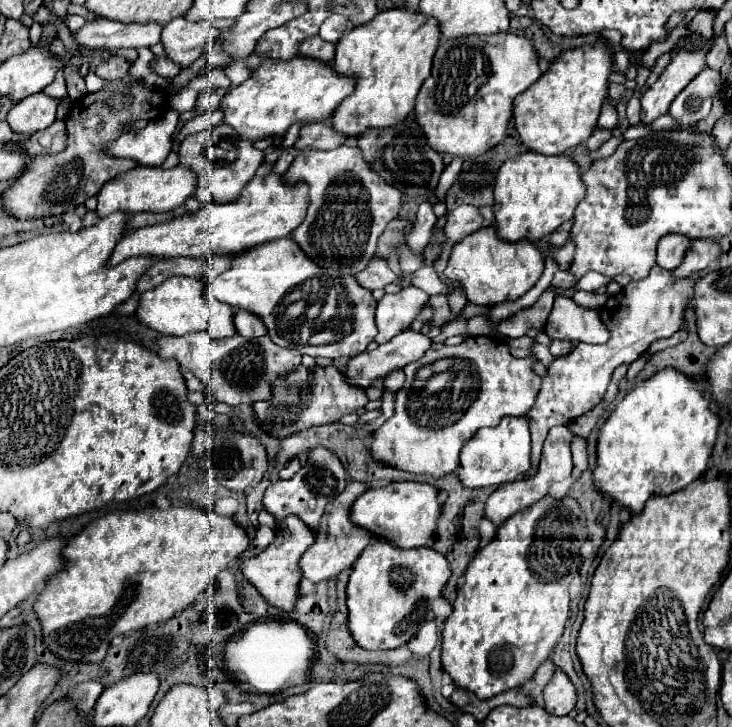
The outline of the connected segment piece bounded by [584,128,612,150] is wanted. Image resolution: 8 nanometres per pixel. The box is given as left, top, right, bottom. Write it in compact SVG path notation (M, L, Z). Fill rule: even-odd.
M596 128L596 130L594 130L594 134L586 140L586 144L584 144L584 146L586 146L588 150L596 150L596 148L600 148L606 140L610 140L610 136L612 136L612 134L610 134L610 130Z

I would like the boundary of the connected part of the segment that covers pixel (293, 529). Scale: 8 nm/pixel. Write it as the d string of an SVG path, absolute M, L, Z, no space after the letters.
M288 516L276 526L276 538L272 544L268 544L258 556L248 558L240 564L240 572L244 578L262 594L262 598L280 610L292 610L298 600L298 584L302 580L302 572L298 568L300 556L308 550L308 546L314 542L314 532L298 520L298 516Z

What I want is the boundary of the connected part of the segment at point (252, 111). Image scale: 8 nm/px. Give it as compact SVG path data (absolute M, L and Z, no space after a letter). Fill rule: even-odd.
M296 56L288 62L284 60L264 60L246 82L242 82L240 86L232 88L230 92L226 92L220 100L220 110L224 112L224 124L228 124L230 128L236 130L236 136L240 140L250 140L250 142L258 142L264 138L272 138L272 136L282 136L292 124L300 122L300 124L312 124L312 122L328 122L332 118L332 112L336 110L336 106L354 90L354 80L352 78L342 78L336 74L336 70L328 64L310 60L310 58L302 58Z

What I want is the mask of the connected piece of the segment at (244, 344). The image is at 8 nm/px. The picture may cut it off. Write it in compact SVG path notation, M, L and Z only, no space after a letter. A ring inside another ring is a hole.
M192 332L184 336L160 336L156 340L158 354L168 360L174 358L180 366L196 374L218 402L228 406L252 404L270 398L270 382L276 376L286 376L300 364L300 352L276 346L270 336L244 338L234 334L230 338L214 340L206 332Z

